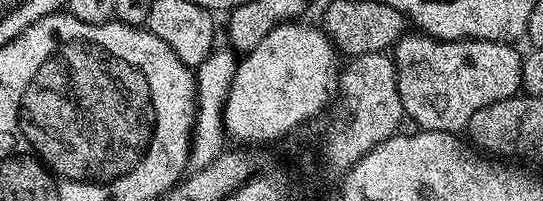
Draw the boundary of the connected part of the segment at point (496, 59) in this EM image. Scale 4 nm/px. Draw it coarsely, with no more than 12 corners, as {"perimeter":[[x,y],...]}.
{"perimeter":[[405,32],[391,50],[407,117],[463,134],[522,89],[506,41]]}

